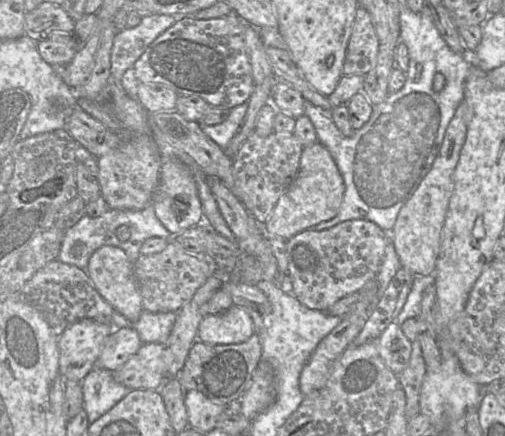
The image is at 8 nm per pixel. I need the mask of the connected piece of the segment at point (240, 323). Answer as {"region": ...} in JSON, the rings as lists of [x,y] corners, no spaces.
{"region":[[[233,305],[220,314],[204,316],[198,327],[197,339],[210,345],[238,344],[253,334],[253,322],[248,312]]]}

